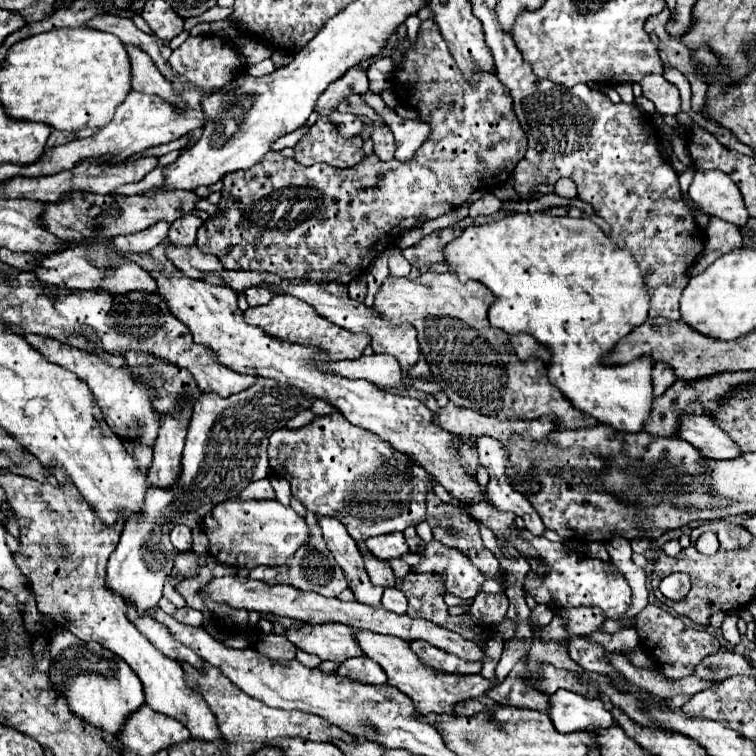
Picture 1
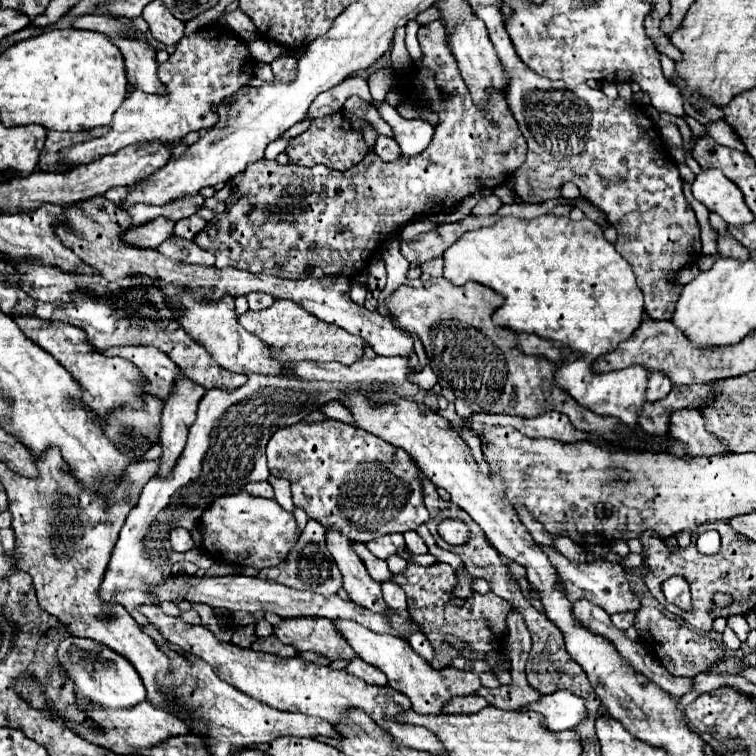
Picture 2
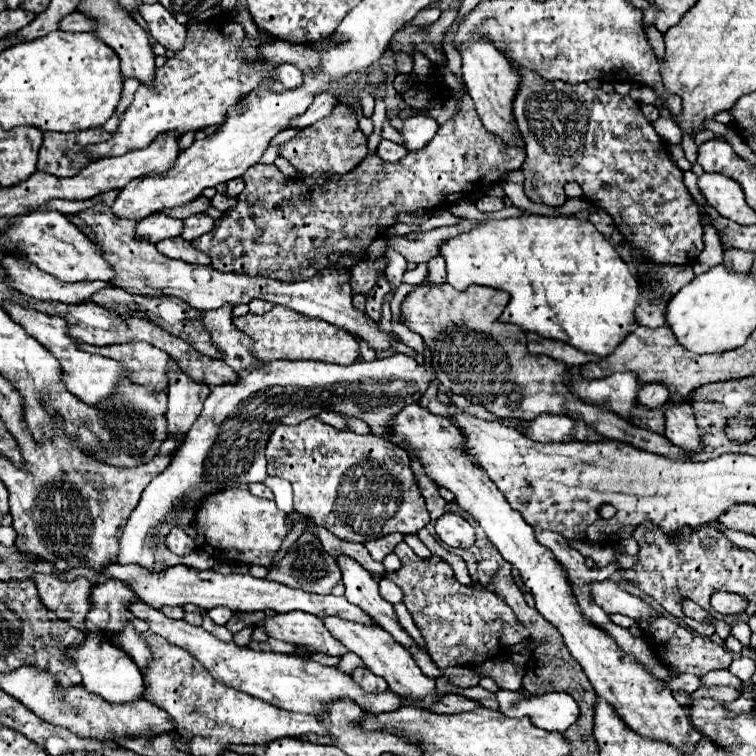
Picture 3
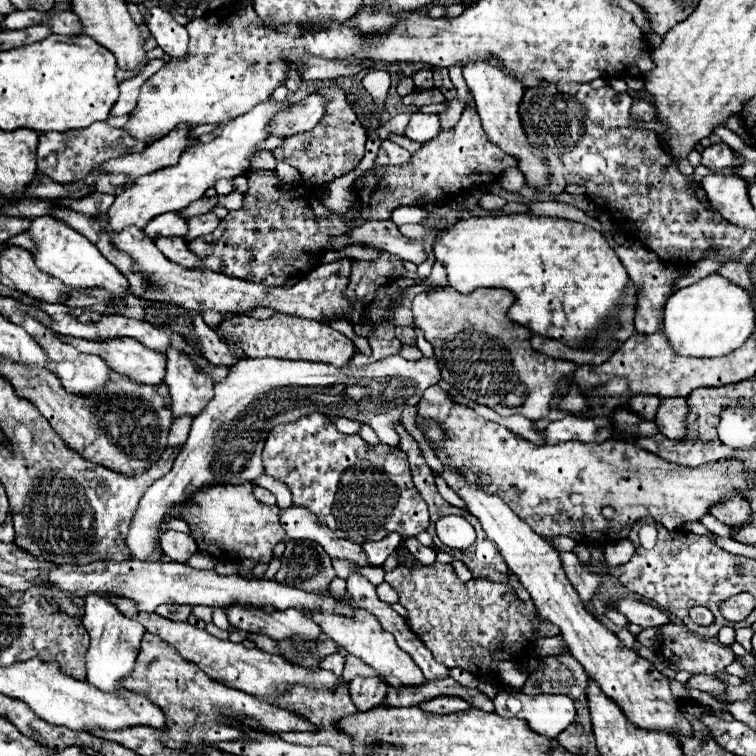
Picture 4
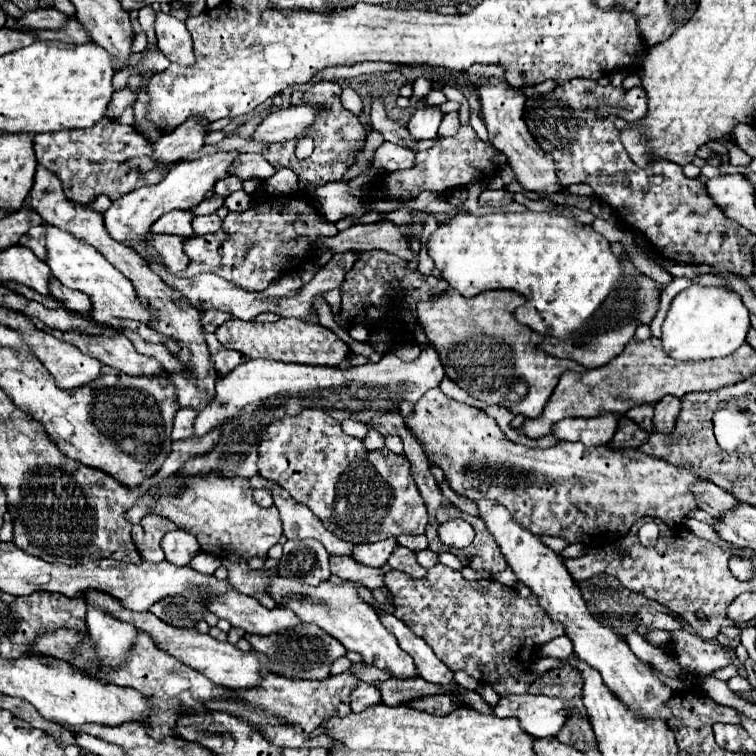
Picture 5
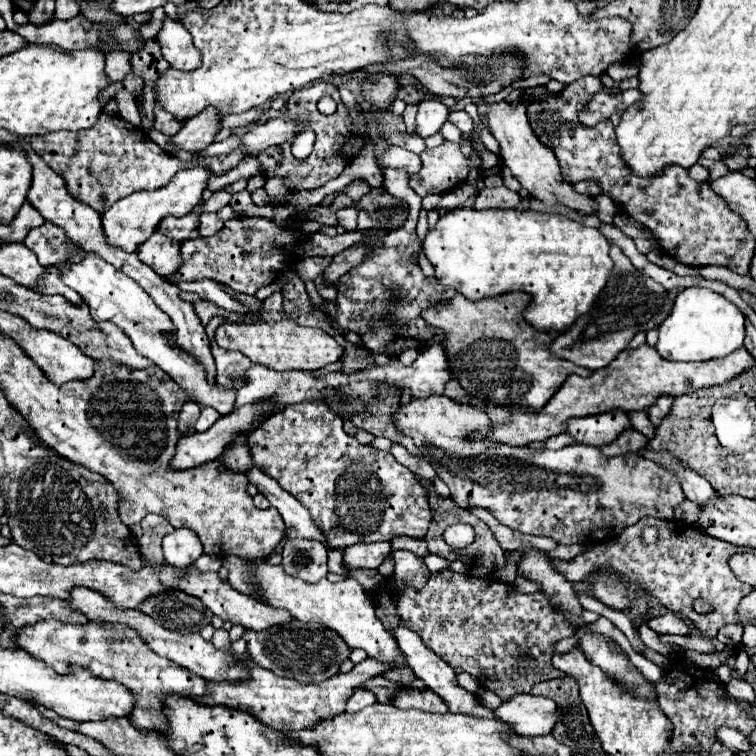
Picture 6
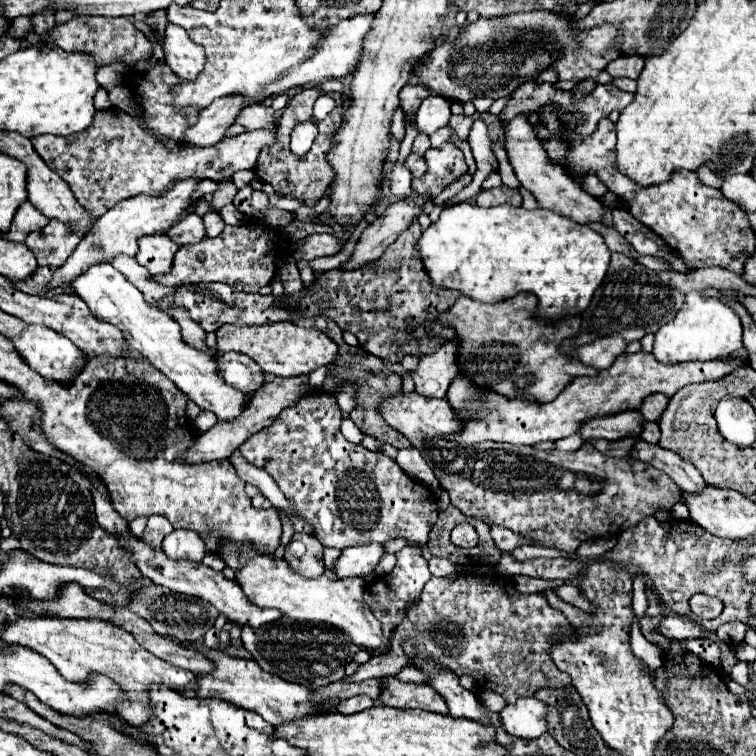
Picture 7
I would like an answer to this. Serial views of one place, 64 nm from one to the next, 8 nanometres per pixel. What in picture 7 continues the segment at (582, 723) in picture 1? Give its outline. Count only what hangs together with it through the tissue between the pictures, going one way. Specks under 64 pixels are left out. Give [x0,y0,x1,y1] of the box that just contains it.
[500,698,546,740]

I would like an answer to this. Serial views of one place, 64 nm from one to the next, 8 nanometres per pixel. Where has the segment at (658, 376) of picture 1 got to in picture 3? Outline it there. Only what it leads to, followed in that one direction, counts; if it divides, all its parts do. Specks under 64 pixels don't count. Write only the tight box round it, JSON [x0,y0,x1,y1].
[638,384,670,408]

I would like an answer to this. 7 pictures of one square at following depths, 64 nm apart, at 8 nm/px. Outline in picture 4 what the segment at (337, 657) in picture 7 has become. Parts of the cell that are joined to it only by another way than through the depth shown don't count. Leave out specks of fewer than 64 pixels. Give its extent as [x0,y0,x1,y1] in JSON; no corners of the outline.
[248,634,338,670]

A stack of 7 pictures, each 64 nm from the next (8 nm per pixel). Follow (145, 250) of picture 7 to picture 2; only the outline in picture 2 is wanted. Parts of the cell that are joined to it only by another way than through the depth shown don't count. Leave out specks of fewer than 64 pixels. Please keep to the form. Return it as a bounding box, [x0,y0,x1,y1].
[158,236,214,266]

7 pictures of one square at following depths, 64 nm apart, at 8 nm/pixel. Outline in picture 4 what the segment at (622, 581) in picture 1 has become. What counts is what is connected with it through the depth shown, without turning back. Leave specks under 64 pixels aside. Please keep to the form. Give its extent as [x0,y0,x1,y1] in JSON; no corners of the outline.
[616,598,670,628]

